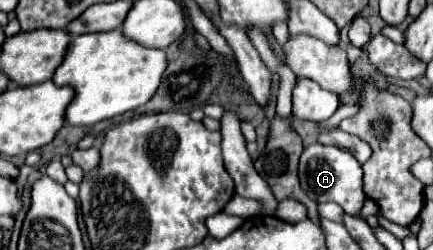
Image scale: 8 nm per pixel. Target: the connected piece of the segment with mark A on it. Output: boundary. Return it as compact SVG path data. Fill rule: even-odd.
M312 143L304 147L304 153L300 157L300 185L308 197L316 203L328 203L334 201L338 203L344 213L348 215L358 215L366 195L362 191L362 165L354 159L352 153L338 149L338 147L328 147L322 143Z

